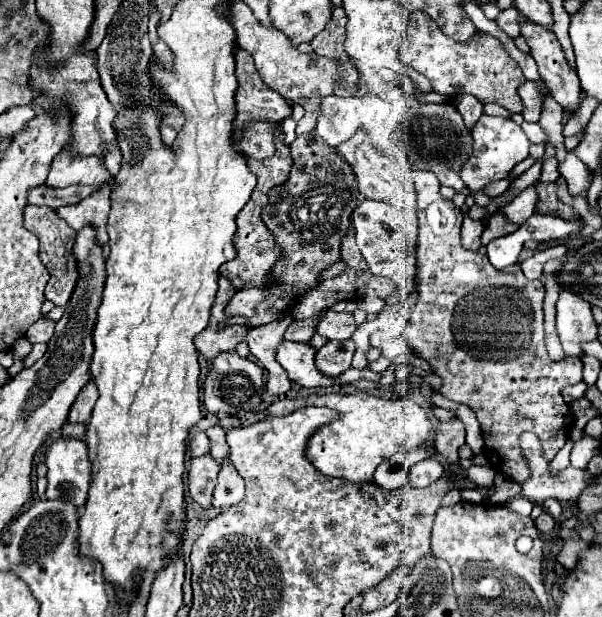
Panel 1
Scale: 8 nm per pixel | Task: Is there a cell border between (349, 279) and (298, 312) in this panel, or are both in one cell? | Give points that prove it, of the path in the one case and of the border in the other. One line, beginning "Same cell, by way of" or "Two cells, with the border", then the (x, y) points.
Same cell, by way of (322, 294)

